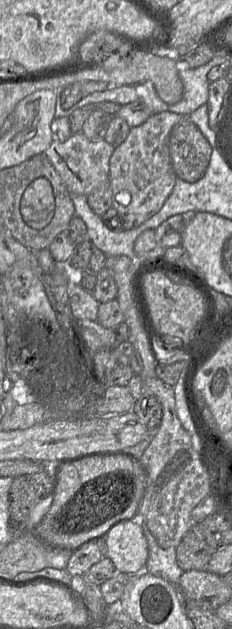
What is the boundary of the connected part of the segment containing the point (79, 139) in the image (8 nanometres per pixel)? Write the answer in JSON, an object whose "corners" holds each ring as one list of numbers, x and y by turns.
{"corners":[[98,132,97,137,87,137,82,133,73,133,65,141,53,140,45,151,54,168,60,175,69,192,88,195,109,179,110,158,115,149,113,142,107,141]]}

